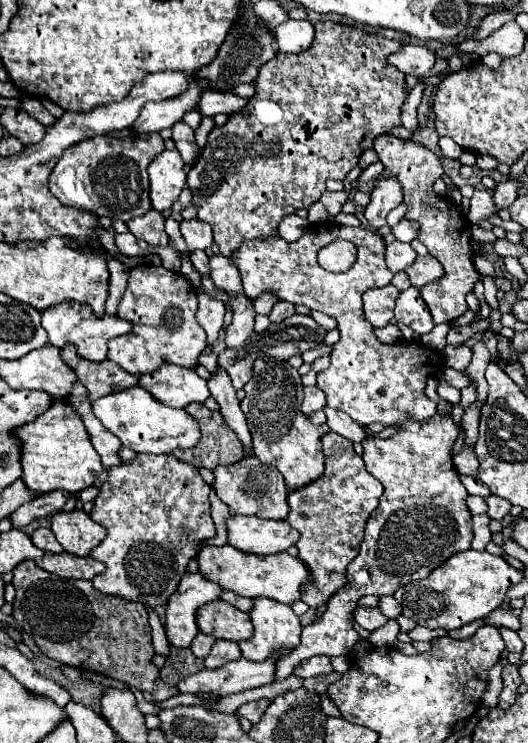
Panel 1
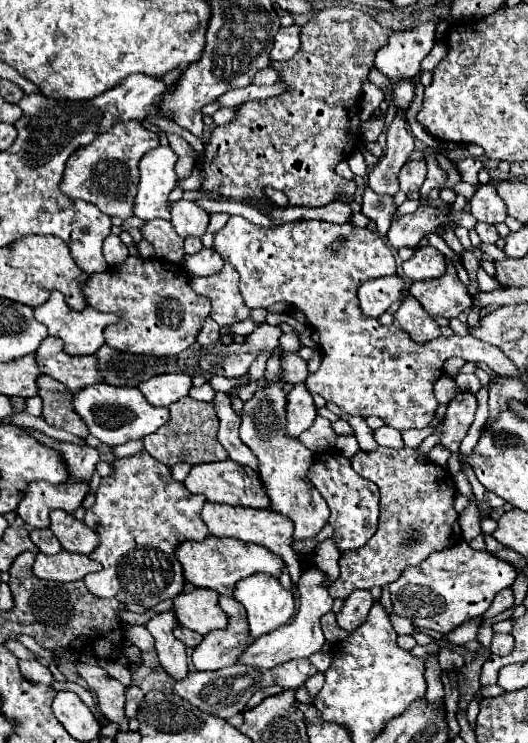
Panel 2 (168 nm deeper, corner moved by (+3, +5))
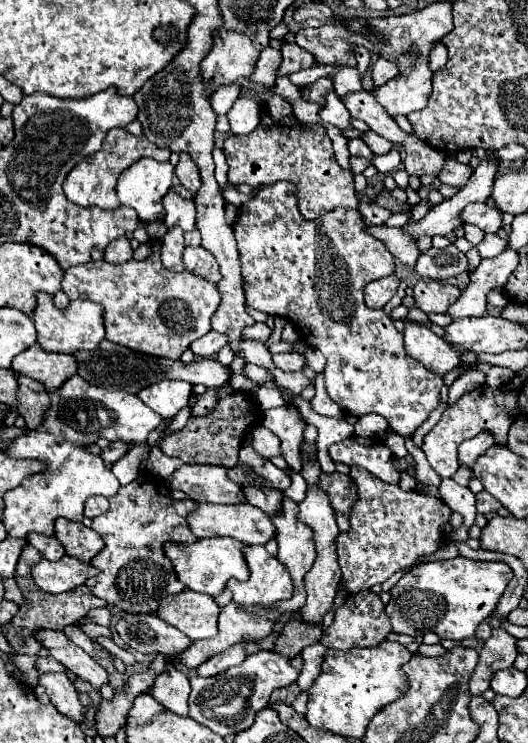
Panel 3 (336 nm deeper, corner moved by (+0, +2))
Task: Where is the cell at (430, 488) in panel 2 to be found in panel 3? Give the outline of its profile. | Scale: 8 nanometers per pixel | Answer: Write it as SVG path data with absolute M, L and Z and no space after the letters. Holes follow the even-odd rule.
M353 467L349 475L353 481L357 481L359 495L357 495L355 507L351 509L349 531L339 533L337 537L337 553L339 553L341 571L343 571L343 583L349 593L357 593L361 589L371 589L373 585L387 581L399 569L411 567L421 555L435 553L439 549L437 543L443 539L439 527L451 519L451 509L441 499L421 495L419 491L405 493L403 489L399 489L399 485L387 485L361 467Z

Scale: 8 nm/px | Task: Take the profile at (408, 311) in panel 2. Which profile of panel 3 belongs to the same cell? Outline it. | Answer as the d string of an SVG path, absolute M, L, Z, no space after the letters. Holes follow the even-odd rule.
M409 323L405 325L403 335L407 355L437 375L447 375L461 363L461 351L441 341L439 335L435 335L423 325Z

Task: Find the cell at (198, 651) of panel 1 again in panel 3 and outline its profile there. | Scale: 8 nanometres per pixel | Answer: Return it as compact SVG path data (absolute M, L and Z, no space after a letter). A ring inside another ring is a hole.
M123 615L115 623L123 643L139 653L177 655L191 645L191 639L159 619L157 615Z

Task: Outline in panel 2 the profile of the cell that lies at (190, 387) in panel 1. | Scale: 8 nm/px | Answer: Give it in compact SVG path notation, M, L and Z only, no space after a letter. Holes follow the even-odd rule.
M158 374L142 382L140 392L154 406L170 406L192 388L192 378L188 374Z

